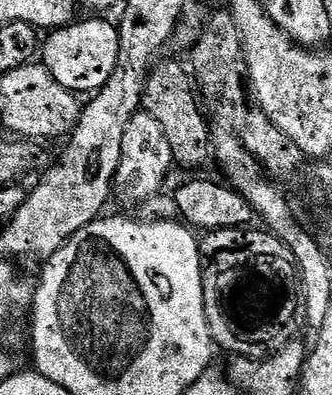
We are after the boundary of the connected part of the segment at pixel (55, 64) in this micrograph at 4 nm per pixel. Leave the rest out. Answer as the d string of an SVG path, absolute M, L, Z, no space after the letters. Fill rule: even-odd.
M107 20L72 22L66 28L56 28L42 41L41 63L61 86L76 94L94 94L105 86L117 66L119 29Z

